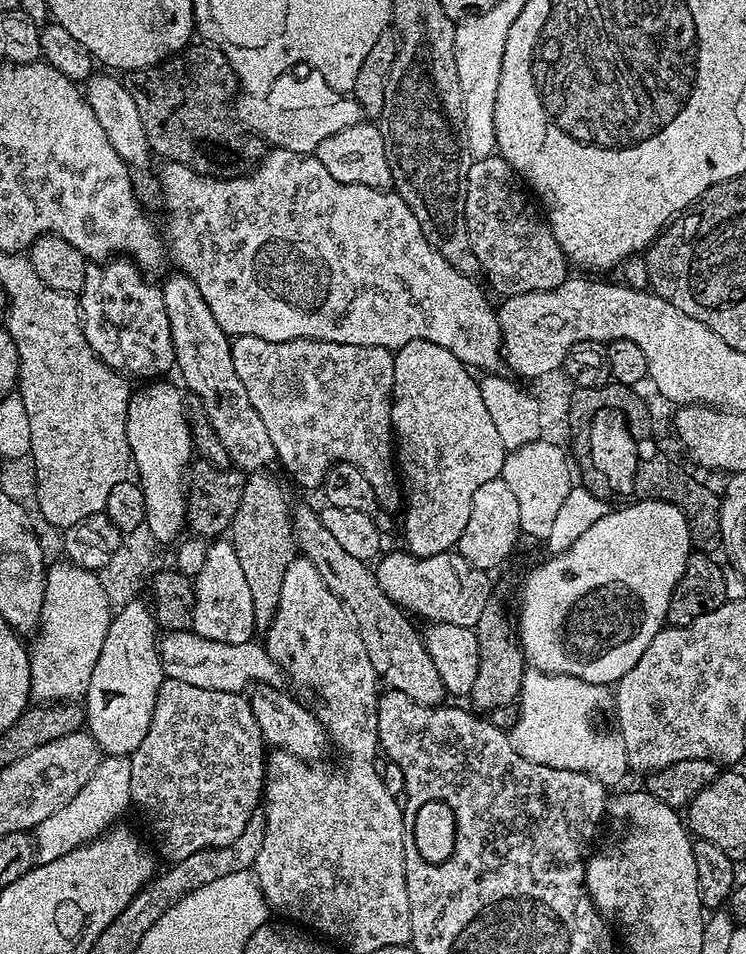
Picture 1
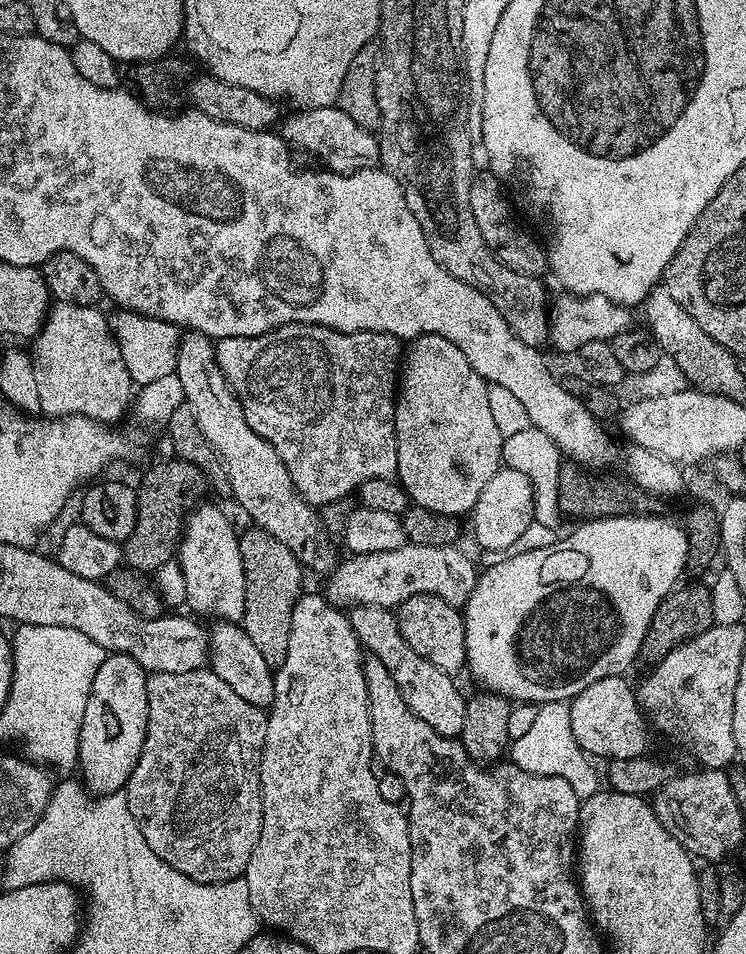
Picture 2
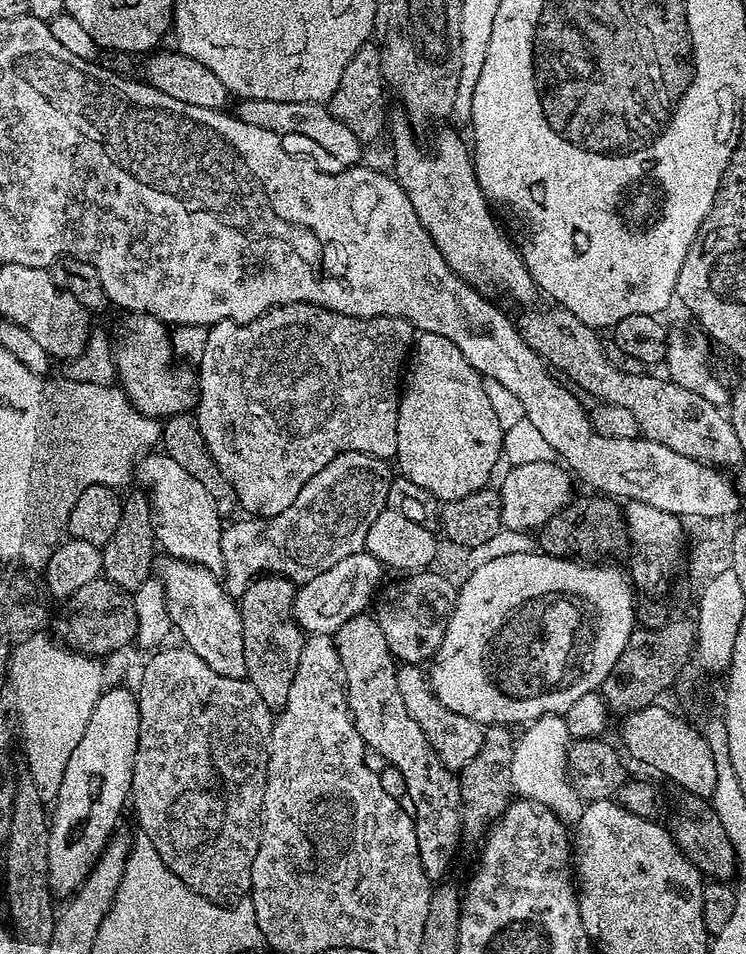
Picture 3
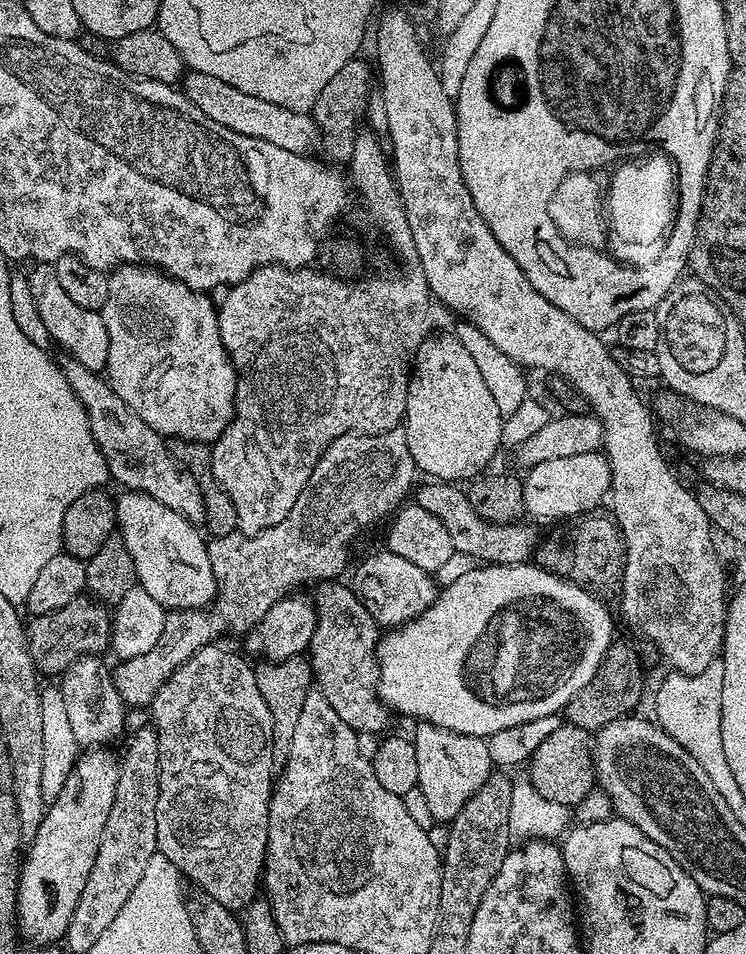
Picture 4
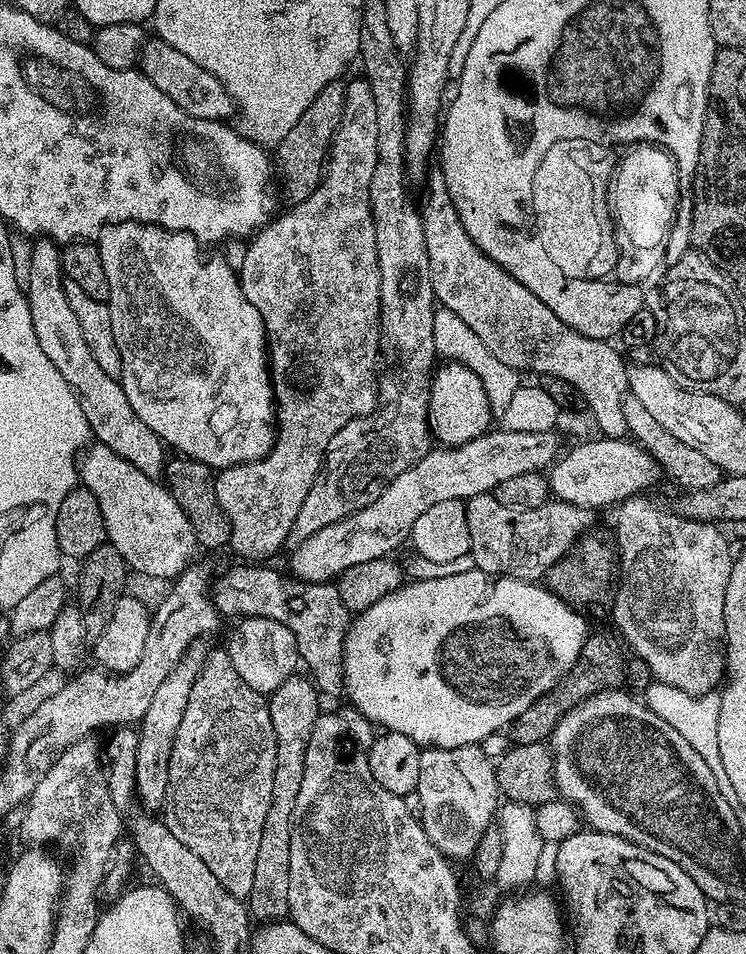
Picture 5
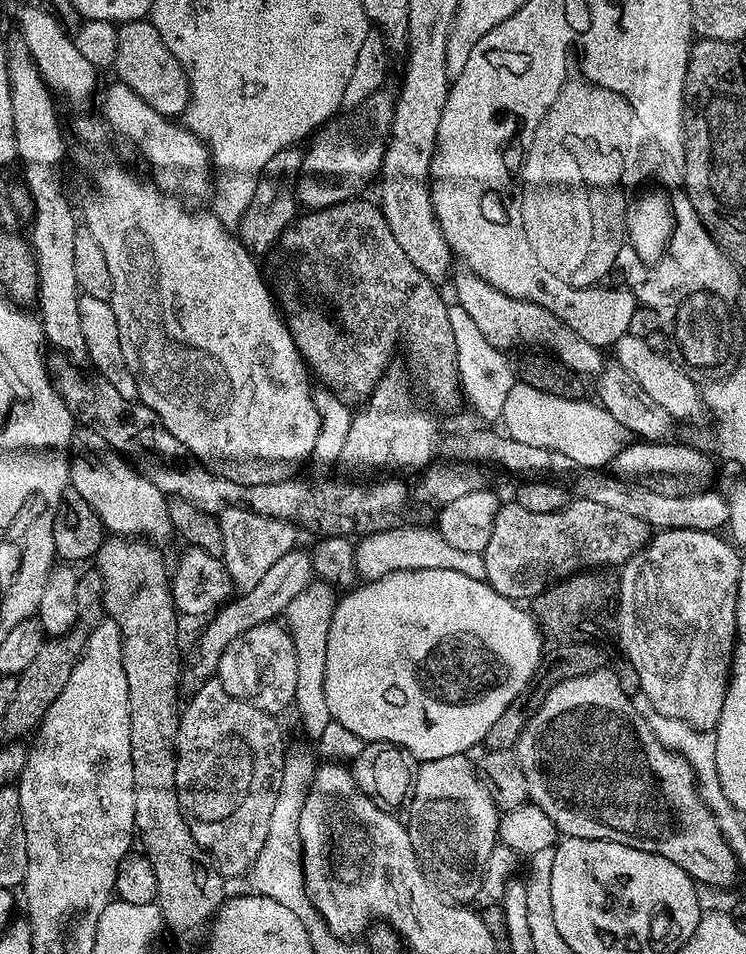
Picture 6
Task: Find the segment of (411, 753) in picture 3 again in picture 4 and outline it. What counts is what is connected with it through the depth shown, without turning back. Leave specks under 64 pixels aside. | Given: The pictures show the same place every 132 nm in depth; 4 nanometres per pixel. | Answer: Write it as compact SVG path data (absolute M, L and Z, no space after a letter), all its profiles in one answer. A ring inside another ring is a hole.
M320 582L315 585L316 629L306 653L312 666L314 684L324 693L326 702L334 706L338 718L356 729L357 733L383 733L390 709L378 691L380 663L376 660L376 644L382 629L351 587L340 583Z

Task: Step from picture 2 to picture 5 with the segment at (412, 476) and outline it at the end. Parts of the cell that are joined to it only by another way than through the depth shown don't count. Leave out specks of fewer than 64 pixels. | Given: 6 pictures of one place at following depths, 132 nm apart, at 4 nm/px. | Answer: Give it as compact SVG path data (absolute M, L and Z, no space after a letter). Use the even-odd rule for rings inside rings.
M444 362L435 369L428 399L428 430L433 441L444 446L470 442L489 431L494 417L492 407L482 390L482 382L472 370L461 364Z

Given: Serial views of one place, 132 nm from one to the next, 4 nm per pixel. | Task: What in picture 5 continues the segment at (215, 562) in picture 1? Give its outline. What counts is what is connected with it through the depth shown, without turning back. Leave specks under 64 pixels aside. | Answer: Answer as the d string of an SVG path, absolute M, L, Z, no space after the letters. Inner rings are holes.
M47 238L37 239L30 254L30 274L26 281L26 295L30 306L30 318L34 322L34 334L38 334L38 346L42 346L46 358L54 362L54 370L58 370L58 374L66 378L66 386L70 386L70 390L78 398L78 406L82 406L82 414L86 414L89 433L99 443L114 450L118 458L126 458L130 466L142 470L142 474L153 478L159 477L166 463L166 455L164 456L166 445L158 438L158 434L154 434L154 430L150 430L150 426L146 426L146 422L142 422L142 418L138 418L138 414L134 414L134 406L130 406L119 379L106 374L106 370L102 370L102 366L94 362L94 354L90 354L90 346L86 346L86 338L82 338L82 326L78 326L78 318L74 310L70 310L70 302L66 302L65 279L62 252L56 241Z

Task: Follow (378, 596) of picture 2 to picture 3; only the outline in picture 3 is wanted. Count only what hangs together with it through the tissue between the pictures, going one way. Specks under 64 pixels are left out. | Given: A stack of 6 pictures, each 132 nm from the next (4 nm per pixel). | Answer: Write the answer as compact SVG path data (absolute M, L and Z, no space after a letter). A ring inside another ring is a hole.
M362 551L358 554L350 554L350 558L342 558L342 562L337 562L336 565L330 566L330 570L318 574L318 578L310 578L310 582L297 587L294 598L296 625L305 634L332 636L350 618L369 611L385 579L384 575L386 575L384 565L369 552Z

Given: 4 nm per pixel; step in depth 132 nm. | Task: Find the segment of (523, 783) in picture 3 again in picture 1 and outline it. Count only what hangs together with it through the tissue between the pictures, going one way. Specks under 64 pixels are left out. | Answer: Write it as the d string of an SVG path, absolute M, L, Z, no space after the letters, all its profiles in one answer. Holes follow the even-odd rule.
M535 670L525 671L518 697L520 713L517 714L512 728L510 727L514 750L518 750L522 758L530 758L530 762L538 762L542 766L554 766L558 770L578 770L582 774L590 774L590 778L602 782L605 786L622 783L624 775L629 775L630 772L626 746L622 738L615 731L596 732L595 726L592 725L592 715L595 714L596 708L602 707L607 700L609 703L610 692L603 684L582 682L569 676L551 676Z

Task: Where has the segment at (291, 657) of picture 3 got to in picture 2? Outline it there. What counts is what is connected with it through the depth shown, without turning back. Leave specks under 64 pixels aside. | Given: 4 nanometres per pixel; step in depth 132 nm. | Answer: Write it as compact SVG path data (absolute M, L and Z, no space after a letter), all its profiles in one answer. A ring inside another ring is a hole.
M248 526L245 532L243 529L239 533L239 537L242 566L246 574L246 606L242 627L250 642L254 642L258 654L262 654L262 658L266 658L268 665L275 670L286 662L294 606L305 591L306 572L298 557L266 530Z

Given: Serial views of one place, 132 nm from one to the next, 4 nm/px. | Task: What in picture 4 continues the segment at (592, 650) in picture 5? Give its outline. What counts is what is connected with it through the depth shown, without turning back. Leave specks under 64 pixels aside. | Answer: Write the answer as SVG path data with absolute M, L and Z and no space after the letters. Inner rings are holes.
M617 639L608 648L604 661L598 666L594 678L574 694L566 709L567 723L595 734L618 718L635 713L644 696L644 668L640 665L640 656L636 648L626 641Z

